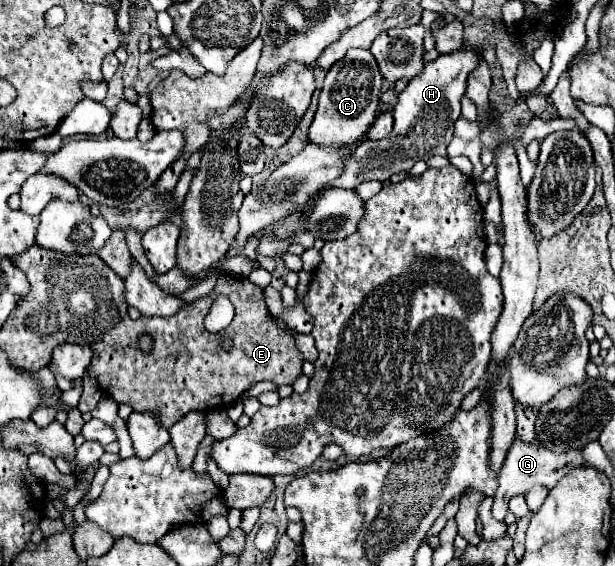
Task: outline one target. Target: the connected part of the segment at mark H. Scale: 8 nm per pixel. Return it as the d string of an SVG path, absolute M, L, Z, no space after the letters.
M472 48L442 54L434 62L428 62L424 72L416 76L398 94L394 106L394 128L384 140L366 140L354 148L348 162L344 162L344 174L326 188L354 189L366 180L386 182L392 174L410 170L416 160L428 160L430 156L448 156L446 146L452 140L454 122L460 116L460 98L466 92L466 78L474 70L478 56Z

